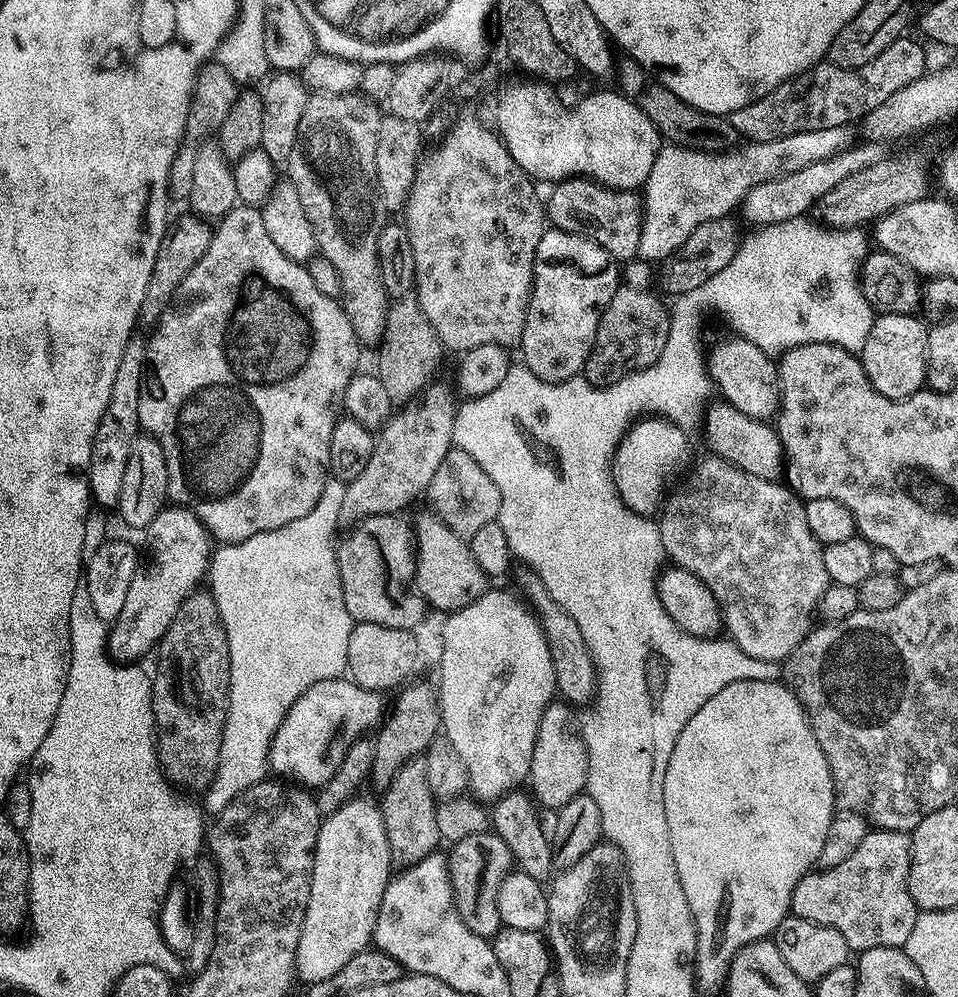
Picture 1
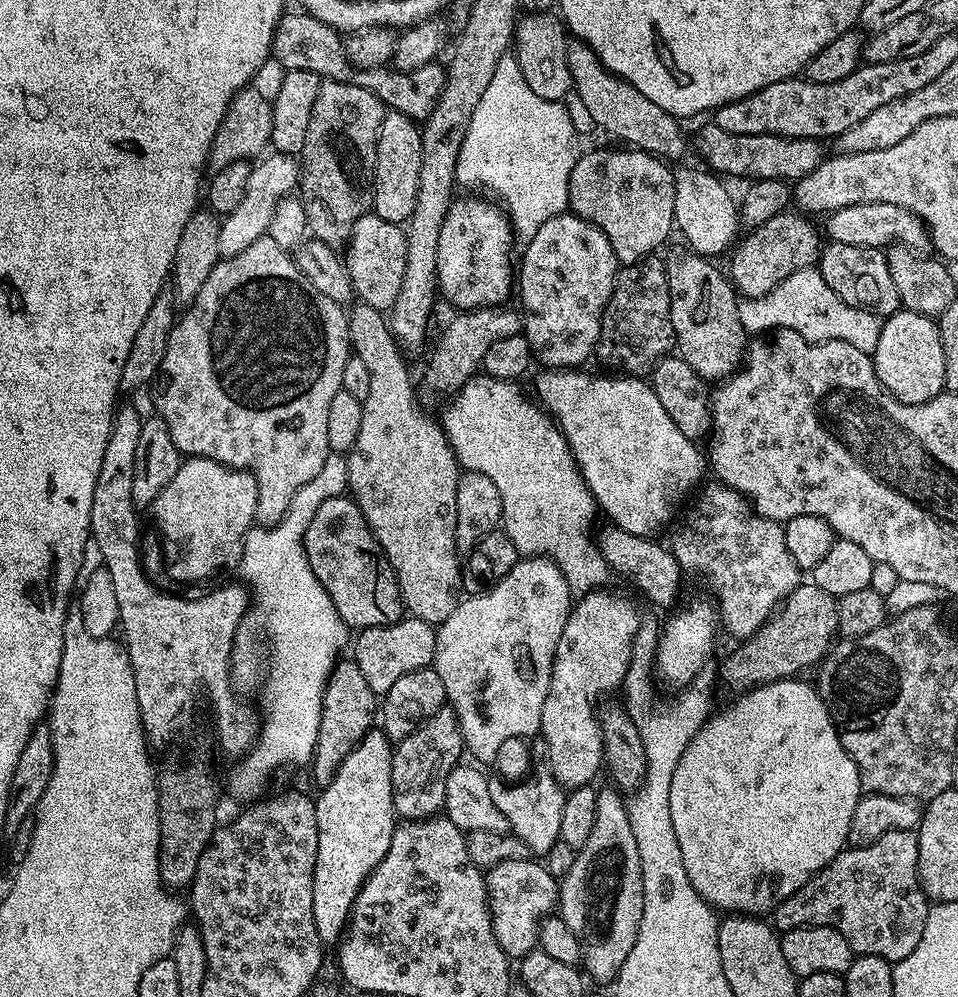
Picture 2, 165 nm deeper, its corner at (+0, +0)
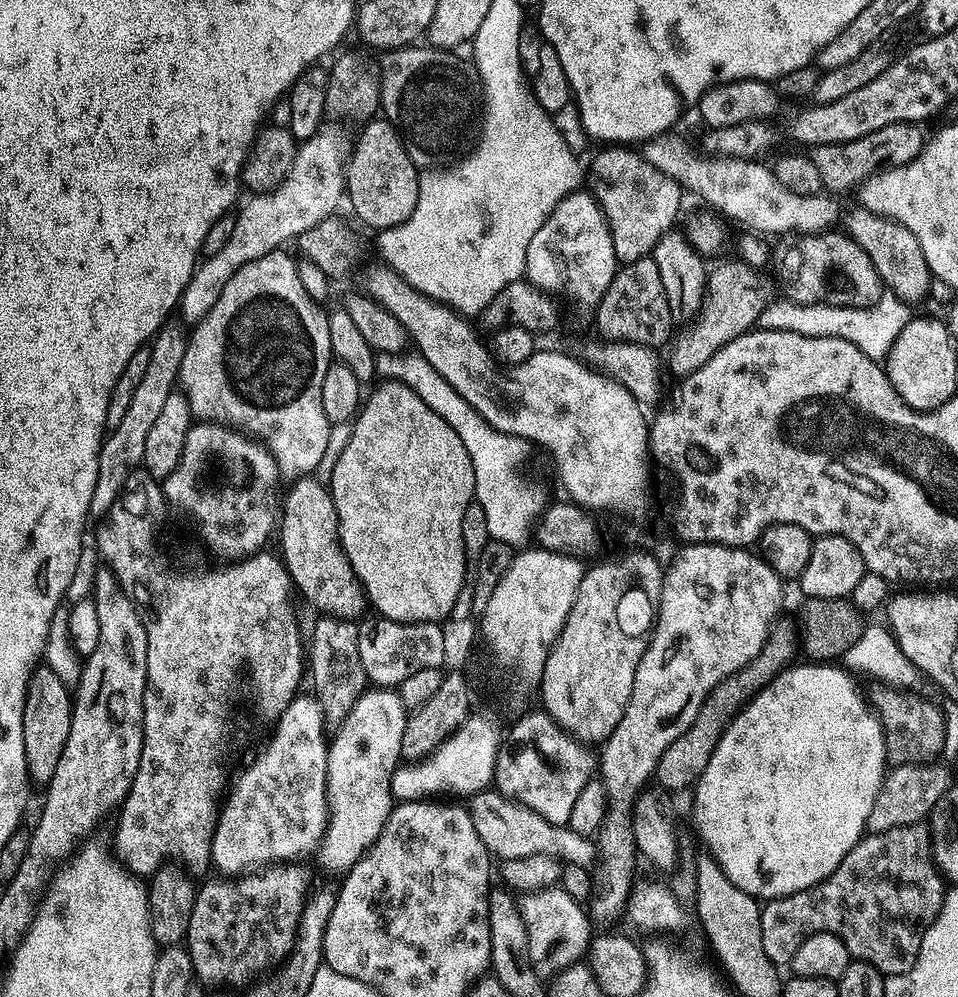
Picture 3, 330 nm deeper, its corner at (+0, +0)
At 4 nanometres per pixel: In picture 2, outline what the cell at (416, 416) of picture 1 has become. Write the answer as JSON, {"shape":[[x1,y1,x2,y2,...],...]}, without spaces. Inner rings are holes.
{"shape":[[493,306,461,311,444,328,432,354,432,380,440,388,459,390,466,381,481,371,486,350,502,338,521,335,522,316,515,307]]}

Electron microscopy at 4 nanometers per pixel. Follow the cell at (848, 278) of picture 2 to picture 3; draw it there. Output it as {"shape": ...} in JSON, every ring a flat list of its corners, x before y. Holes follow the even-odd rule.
{"shape":[[843,231,788,234,781,240,784,241,780,249,777,247,774,252,774,276,787,299,799,304,827,301,844,308,868,308,880,301,882,285,878,270,874,270,874,262,870,262,866,250]]}

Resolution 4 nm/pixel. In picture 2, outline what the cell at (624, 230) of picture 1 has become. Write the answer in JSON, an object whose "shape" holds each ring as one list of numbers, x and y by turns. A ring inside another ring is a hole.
{"shape":[[612,146,616,148,596,148,593,152,585,151,577,160,570,174,570,190,568,191,568,206,575,215,589,220,610,242,617,261,621,265,633,264,651,256,673,234,675,220,675,174,674,171,659,156,651,156,631,146]]}

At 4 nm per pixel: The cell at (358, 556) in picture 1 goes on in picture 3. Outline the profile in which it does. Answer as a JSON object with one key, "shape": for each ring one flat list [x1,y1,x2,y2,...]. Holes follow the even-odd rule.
{"shape":[[301,478,289,488,292,489,289,490,285,500,283,497,282,511,278,516,278,536,280,532,278,552,295,591,299,595,301,592,317,608,317,613,337,616,340,620,359,621,365,615,364,608,369,607,368,595,364,592,362,582,354,574,354,566,350,566,350,558,346,558,344,548,340,544,340,523,334,510,331,491,315,478]]}

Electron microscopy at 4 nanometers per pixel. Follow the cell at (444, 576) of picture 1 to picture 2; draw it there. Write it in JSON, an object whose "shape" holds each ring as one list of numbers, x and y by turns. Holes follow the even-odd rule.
{"shape":[[356,302,351,305,347,318,349,345,354,349,354,355,362,358,366,370,370,370,370,390,362,402,362,426,358,429,352,451,347,453,348,492,360,507,373,538,396,575,400,600,407,615,438,626,450,618,462,592,462,560,456,554,456,499,462,475,460,460,444,433,443,423,437,417,435,420,428,416,427,410,420,405,408,364,400,353,401,345,393,336,385,313,369,304]]}

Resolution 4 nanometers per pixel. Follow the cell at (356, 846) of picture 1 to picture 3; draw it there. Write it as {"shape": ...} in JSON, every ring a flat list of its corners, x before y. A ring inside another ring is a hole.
{"shape":[[373,687,363,692,354,710,335,729,326,766,328,825,318,849,326,871,346,874,382,834,394,807,392,775,402,764,402,730,406,730,409,715,399,691]]}

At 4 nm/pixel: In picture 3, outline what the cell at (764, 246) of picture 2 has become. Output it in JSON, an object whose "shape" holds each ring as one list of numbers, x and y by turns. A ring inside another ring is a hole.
{"shape":[[740,258,728,260,709,271,704,306,698,319,689,327,693,328,689,330,688,336,675,337,671,345,672,357,666,360,667,367,668,364,672,367,677,378,688,376,694,370,706,366,706,362,710,362,710,358,714,358,714,354,718,354,722,346,757,327,762,310,766,310,766,306,772,303,778,292,773,277,769,273,768,277,766,272,759,267,752,267]]}

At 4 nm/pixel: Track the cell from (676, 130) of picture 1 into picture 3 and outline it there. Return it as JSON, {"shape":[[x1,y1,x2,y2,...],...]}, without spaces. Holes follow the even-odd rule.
{"shape":[[916,122,882,126,882,130,874,130,874,134,866,134,850,142,817,144,811,149,810,155,829,193,848,192,851,188,853,191,876,172,882,172,885,168,897,168,913,160,926,143,926,135,920,128,923,127]]}

